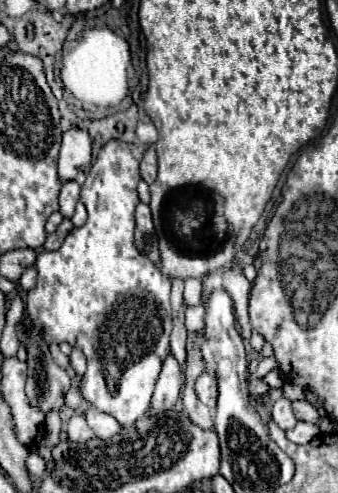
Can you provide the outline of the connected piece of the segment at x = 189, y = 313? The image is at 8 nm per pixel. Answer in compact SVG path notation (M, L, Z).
M203 305L188 307L185 313L185 326L187 330L193 332L203 332L205 330L206 310Z

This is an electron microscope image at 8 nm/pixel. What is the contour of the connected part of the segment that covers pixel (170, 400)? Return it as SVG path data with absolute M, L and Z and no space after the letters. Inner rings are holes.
M169 354L167 360L163 362L163 370L161 370L157 386L155 386L151 412L163 414L167 410L173 410L173 406L179 398L179 392L181 392L181 384L183 384L183 370L179 368L177 360Z

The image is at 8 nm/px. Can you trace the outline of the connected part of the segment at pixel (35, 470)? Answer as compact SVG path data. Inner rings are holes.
M31 452L27 458L27 470L31 476L43 476L47 470L47 462L37 452Z

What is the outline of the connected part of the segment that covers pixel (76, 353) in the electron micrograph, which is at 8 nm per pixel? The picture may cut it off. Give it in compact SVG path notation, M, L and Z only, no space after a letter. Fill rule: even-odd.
M75 348L75 350L71 352L69 360L71 360L71 368L75 370L75 374L77 374L77 376L83 376L83 374L85 374L85 356L83 356L83 352Z

